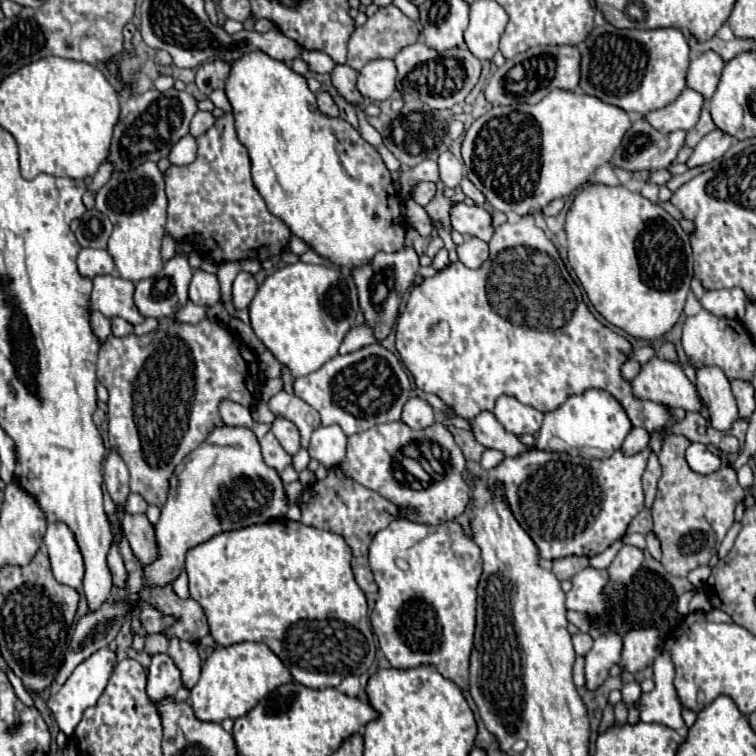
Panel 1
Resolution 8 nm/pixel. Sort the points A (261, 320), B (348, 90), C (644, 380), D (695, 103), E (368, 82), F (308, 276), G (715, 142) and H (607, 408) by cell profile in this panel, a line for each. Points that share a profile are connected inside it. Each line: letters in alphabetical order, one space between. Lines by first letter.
A F
B
C
D
E
G
H

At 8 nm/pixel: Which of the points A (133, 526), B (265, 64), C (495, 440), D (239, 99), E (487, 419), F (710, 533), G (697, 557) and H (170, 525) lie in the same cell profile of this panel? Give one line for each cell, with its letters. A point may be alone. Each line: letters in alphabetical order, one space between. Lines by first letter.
A
B D
C E
F G
H

